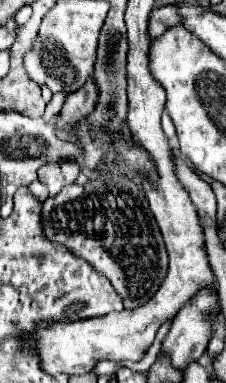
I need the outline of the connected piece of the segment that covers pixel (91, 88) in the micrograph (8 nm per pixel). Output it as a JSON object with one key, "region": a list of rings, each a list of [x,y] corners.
{"region":[[[89,78],[89,82],[79,90],[73,92],[71,96],[67,96],[61,114],[59,114],[59,136],[63,136],[63,140],[71,140],[71,128],[75,128],[75,120],[79,120],[79,116],[87,116],[97,100],[97,88],[93,78]]]}

